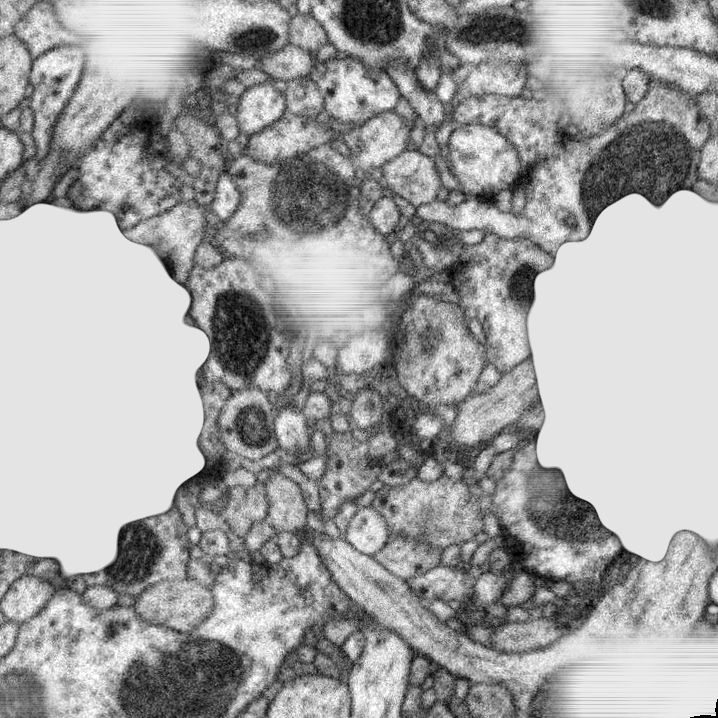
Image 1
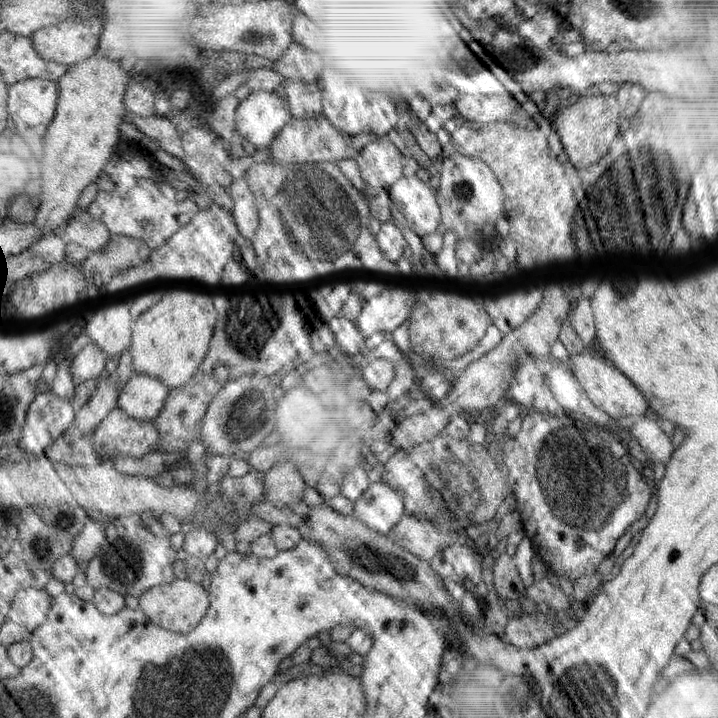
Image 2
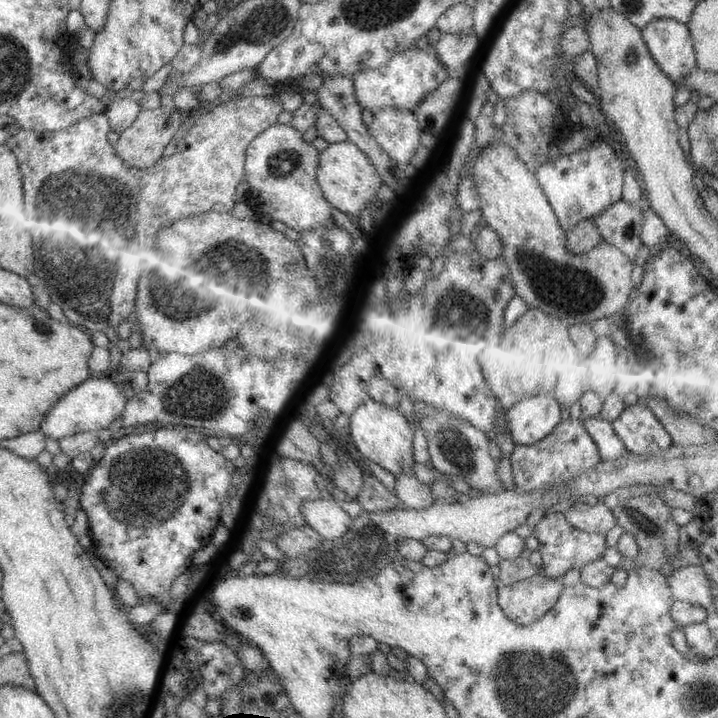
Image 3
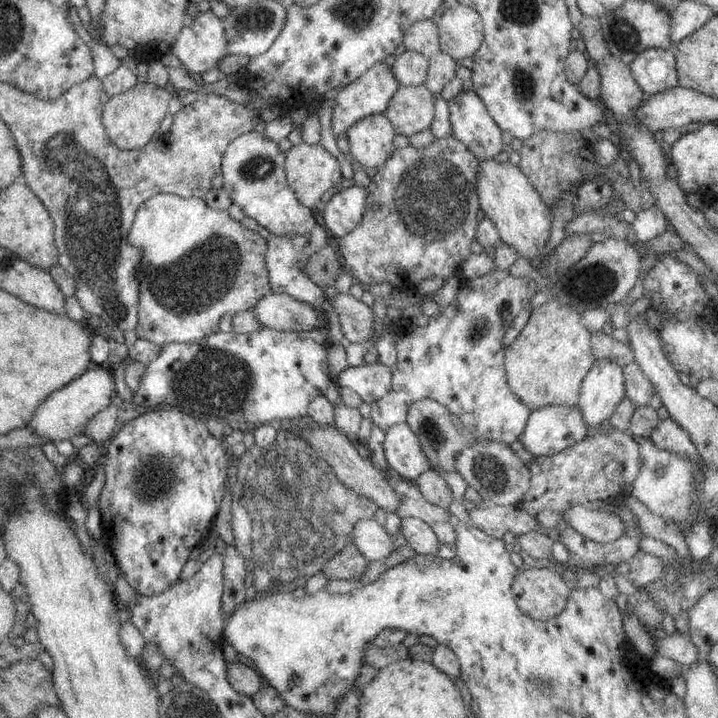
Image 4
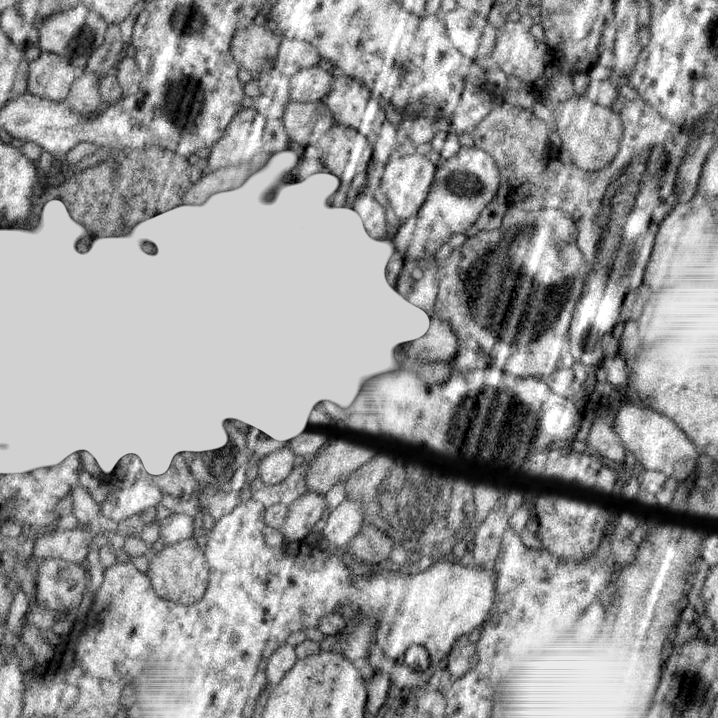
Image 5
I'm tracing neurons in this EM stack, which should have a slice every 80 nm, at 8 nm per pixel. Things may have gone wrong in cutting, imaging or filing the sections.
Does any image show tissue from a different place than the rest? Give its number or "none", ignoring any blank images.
none

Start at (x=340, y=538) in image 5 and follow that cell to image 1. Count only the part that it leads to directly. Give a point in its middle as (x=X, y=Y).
(x=368, y=532)

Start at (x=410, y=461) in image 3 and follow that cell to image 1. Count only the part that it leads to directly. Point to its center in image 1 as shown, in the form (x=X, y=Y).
(x=291, y=427)

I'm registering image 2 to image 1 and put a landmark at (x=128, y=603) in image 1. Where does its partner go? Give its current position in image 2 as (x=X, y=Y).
(x=135, y=609)

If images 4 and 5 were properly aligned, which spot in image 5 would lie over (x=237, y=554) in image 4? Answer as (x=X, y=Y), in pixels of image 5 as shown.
(x=488, y=524)

